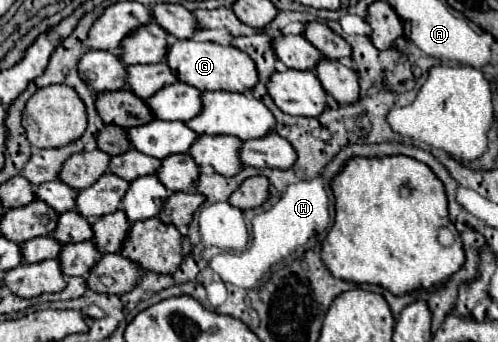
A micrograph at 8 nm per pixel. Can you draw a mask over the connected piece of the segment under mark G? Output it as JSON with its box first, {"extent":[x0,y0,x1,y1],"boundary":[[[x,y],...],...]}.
{"extent":[165,40,257,92],"boundary":[[[177,40],[167,48],[165,62],[181,82],[197,90],[249,92],[257,84],[255,62],[249,58],[249,54],[233,46],[219,46],[213,42],[195,42],[195,40]]]}

